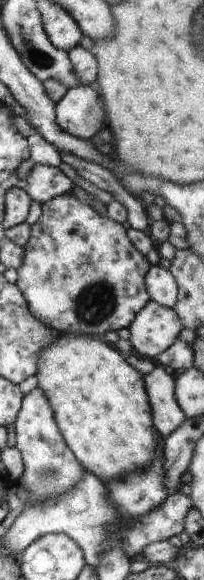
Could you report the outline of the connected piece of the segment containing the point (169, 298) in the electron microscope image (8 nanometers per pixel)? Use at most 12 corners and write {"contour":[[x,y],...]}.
{"contour":[[151,266],[145,284],[151,300],[174,308],[178,286],[169,269]]}

